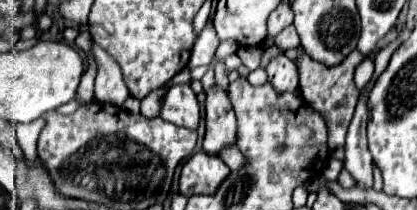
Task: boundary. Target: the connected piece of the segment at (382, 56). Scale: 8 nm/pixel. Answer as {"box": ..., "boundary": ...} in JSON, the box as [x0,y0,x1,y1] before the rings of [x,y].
{"box":[369,38,401,82],"boundary":[[[397,38],[395,42],[391,42],[389,46],[385,46],[385,48],[381,48],[379,52],[377,52],[377,58],[375,58],[375,72],[373,72],[373,76],[371,76],[371,80],[369,82],[375,82],[381,74],[383,74],[383,70],[387,68],[387,64],[389,64],[389,58],[391,58],[391,54],[395,52],[395,48],[401,44],[401,38]]]}

